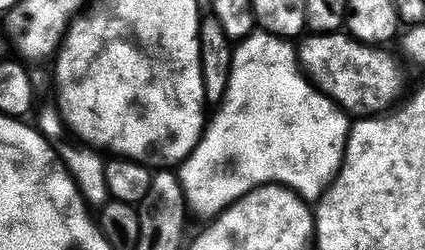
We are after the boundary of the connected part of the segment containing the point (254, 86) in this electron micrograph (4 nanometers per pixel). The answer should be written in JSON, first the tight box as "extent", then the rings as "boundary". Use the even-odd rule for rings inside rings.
{"extent":[177,31,353,219],"boundary":[[[256,31],[238,42],[227,94],[216,109],[219,110],[216,113],[214,110],[208,120],[199,145],[177,169],[188,210],[194,216],[196,213],[206,219],[219,217],[234,201],[240,201],[263,185],[284,185],[308,202],[315,203],[335,182],[347,154],[353,121],[307,80],[301,72],[296,46],[290,40]]]}

